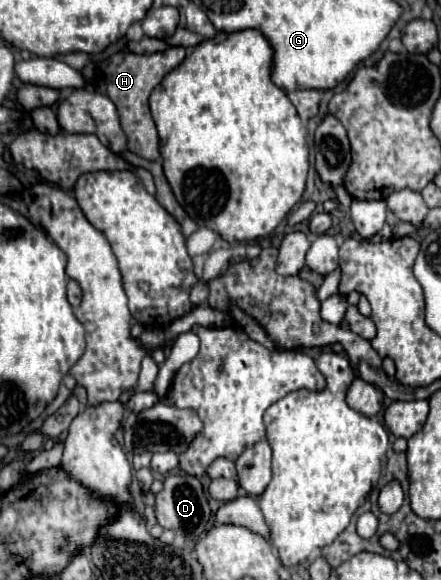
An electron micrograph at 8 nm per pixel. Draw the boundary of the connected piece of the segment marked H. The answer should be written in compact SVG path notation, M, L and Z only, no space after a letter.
M168 47L166 51L152 53L152 55L138 55L138 53L116 53L108 59L108 65L102 67L102 75L98 79L96 89L112 99L112 103L118 109L122 129L128 139L128 151L136 153L138 157L156 161L160 159L160 145L158 145L158 133L154 127L154 119L150 115L148 97L150 91L162 81L162 77L180 65L180 61L186 57L184 47Z

